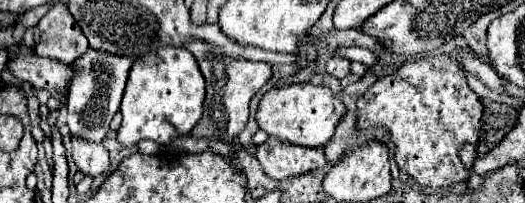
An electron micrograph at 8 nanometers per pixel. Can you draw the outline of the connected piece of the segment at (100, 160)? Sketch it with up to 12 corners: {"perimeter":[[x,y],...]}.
{"perimeter":[[73,138],[73,162],[85,176],[109,170],[103,144]]}

